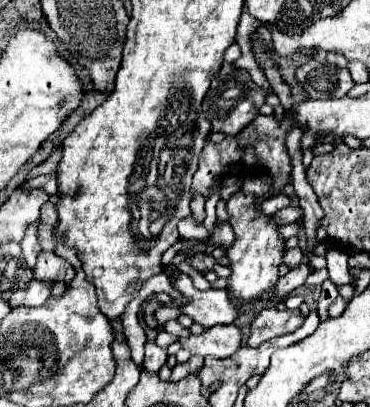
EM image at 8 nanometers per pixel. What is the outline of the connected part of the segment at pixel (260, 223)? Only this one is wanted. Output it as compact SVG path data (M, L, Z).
M236 192L226 202L226 212L230 216L230 224L236 232L234 244L226 250L228 256L228 268L232 274L228 276L228 294L236 300L250 302L260 296L264 296L268 290L272 290L274 282L278 282L278 266L282 262L284 254L284 242L278 234L278 228L274 222L270 222L270 216L258 214L258 206L252 202L252 196L246 196L242 192Z

